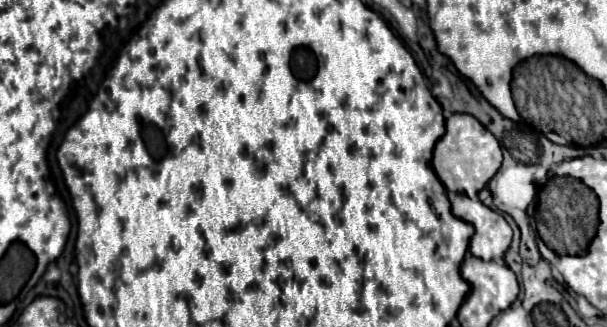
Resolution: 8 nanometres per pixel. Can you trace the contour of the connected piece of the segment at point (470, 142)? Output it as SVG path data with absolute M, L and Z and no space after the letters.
M454 113L446 121L446 133L434 147L432 167L448 191L464 193L470 199L476 199L478 191L494 177L500 163L500 143L492 137L492 133L488 133L488 129L484 129L484 125L480 125L480 121L466 113Z

